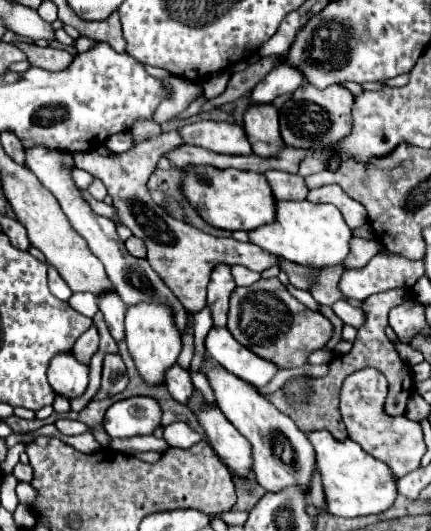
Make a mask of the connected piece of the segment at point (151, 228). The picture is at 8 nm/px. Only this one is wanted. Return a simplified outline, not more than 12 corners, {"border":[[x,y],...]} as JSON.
{"border":[[176,131],[116,157],[76,153],[190,313],[214,265],[262,273],[278,257],[164,217],[146,183]]}

